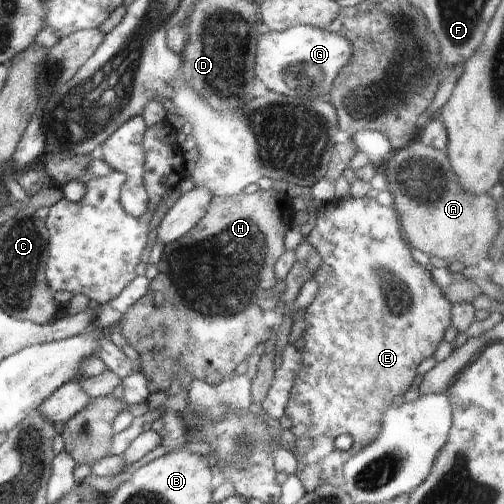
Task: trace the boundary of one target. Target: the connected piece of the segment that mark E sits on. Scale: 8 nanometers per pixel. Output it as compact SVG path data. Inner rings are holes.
M351 195L342 201L333 201L326 206L317 210L316 224L311 232L304 238L306 242L314 246L322 256L323 264L318 268L314 275L314 280L318 283L318 292L312 300L312 303L304 310L305 331L297 345L300 356L302 356L302 366L298 370L298 374L294 376L294 386L290 390L290 400L286 405L286 416L291 420L291 431L296 437L297 470L296 478L302 482L302 486L306 493L314 492L318 486L322 484L331 484L342 488L344 484L343 466L354 456L358 454L364 446L368 446L372 440L376 440L378 436L378 412L384 410L386 406L390 406L390 402L400 395L404 396L414 383L417 375L418 365L426 358L432 358L438 344L444 338L446 330L451 324L452 306L449 300L443 294L443 291L434 281L431 272L424 269L412 257L411 247L403 236L402 229L399 225L399 218L393 206L385 207L380 205L376 199L368 196L362 198L352 198ZM340 434L349 434L354 442L349 450L342 451L333 444L335 438Z

